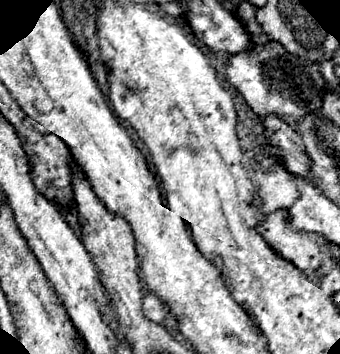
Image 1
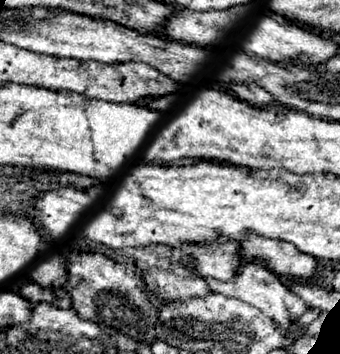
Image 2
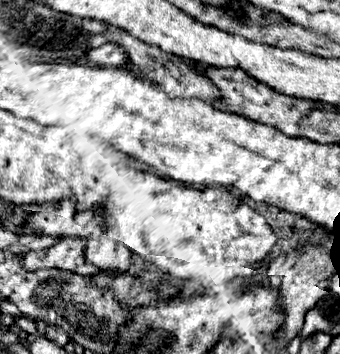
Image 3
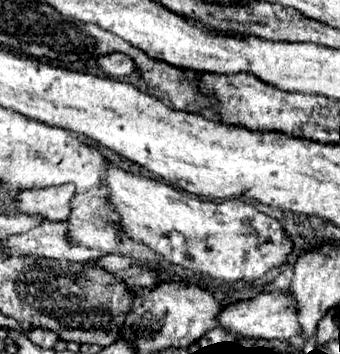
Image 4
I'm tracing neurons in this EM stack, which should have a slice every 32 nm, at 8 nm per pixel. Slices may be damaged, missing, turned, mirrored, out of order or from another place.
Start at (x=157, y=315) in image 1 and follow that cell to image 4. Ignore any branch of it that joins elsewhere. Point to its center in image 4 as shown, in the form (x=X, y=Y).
(x=119, y=66)

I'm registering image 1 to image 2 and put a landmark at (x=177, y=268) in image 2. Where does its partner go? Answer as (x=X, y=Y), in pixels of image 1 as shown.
(x=264, y=149)

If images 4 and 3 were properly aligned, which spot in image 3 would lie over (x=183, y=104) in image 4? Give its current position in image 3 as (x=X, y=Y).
(x=178, y=90)

